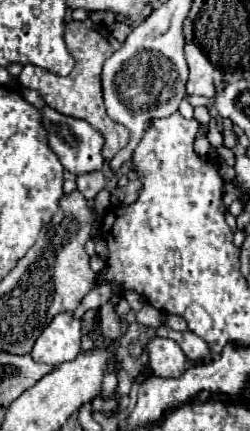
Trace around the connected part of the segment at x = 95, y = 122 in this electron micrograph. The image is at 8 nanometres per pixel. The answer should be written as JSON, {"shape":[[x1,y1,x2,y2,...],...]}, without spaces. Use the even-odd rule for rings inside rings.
{"shape":[[90,19,86,21,70,21,64,27,64,43,68,53,74,57,76,67,68,77,58,77,42,67,36,65,24,65,18,83,22,87,28,89,36,89,40,91,40,95,44,97,46,105,56,109,62,115,70,115,70,117,78,117,88,121,92,127,96,127,98,131,102,131,104,139,106,139,106,147,102,149,104,159,112,159,118,151,122,151,128,141,130,141,130,131,126,131,126,127,114,123,104,109,104,101,102,101,102,85,100,85,100,73,102,73,102,63,114,53,118,51,120,43,110,35,110,31,102,25,92,23]]}

